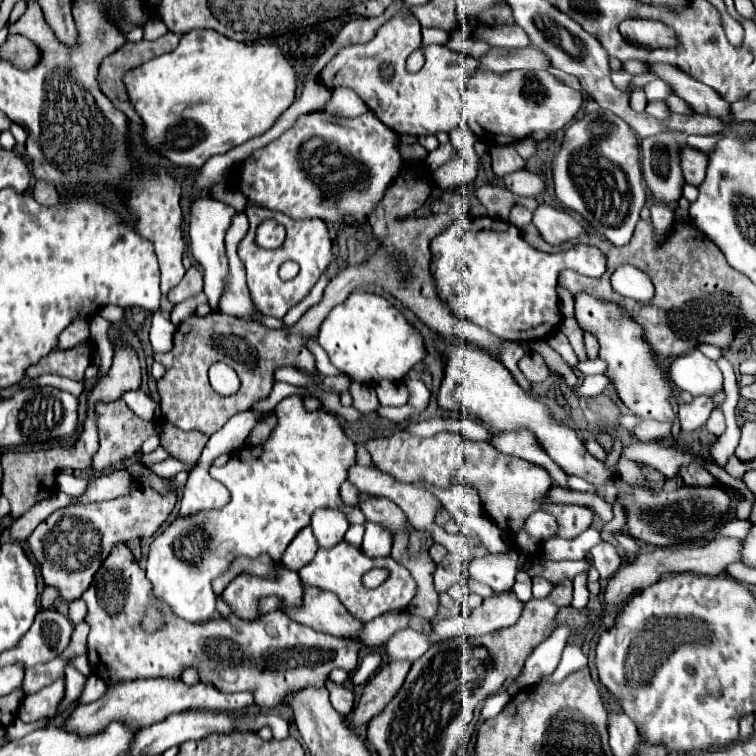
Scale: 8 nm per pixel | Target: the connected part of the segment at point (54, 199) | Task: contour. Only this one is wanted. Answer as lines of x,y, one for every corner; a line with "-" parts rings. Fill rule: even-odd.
36,181
34,189
32,189
32,195
38,199
38,203
44,203
44,205
54,205
58,203
58,191
50,185
50,183
42,183
42,181

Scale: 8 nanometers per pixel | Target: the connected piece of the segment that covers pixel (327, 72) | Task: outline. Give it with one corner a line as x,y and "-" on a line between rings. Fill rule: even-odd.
400,13
384,23
372,41
364,45
350,45
348,49
338,51
330,63
320,71
318,79
328,89
350,87
358,97
368,105
368,109
392,131
400,135
434,135
440,131
452,131
462,123
460,117
460,89
464,89
466,79
478,67
478,59
460,55
446,45
428,45
424,47
426,63
418,73
406,69
408,55
422,45
420,23
410,13
-
380,63
392,63
396,77
392,81
380,79

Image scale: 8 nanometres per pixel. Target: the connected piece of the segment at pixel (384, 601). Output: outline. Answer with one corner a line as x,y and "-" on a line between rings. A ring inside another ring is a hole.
346,541
338,543
336,547
332,547
330,551
320,551
316,553
316,557
298,571
302,583
310,585
310,587
318,587
324,591
332,591
338,595
338,599
342,601
342,605
360,621
368,623
374,617
388,613
388,611
396,611
396,609
406,609
408,603
412,601
414,593
416,593
416,583
412,579
412,575
408,575
408,569
398,565
392,557
378,557
378,559
370,559
362,553
362,549
350,547
-
370,569
388,569
388,579
376,587
376,589
366,589
362,585
362,575
368,573

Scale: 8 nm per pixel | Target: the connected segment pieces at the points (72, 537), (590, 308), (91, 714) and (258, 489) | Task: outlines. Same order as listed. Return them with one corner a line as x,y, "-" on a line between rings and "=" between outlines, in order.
134,483
134,489
126,497
116,497
102,503
76,503
62,507
48,515
28,537
32,555
42,567
42,577
48,587
58,589
64,601
80,599
90,587
94,573
102,565
102,559
110,553
118,541
128,543
136,537
152,537
156,529
168,519
176,505
176,493
158,495
144,483
=
586,293
574,297
574,315
584,331
592,331
598,337
600,357
608,363
606,375
614,383
618,397
624,401
624,405
642,419
676,423
674,409
668,401
674,387
668,381
666,373
654,361
650,347
642,341
640,325
636,325
628,315
620,315
620,311
612,303
604,303
=
138,679
126,681
118,687
106,691
106,695
90,705
78,705
62,723
64,731
74,731
76,735
98,735
108,727
108,723
118,721
128,729
138,731
152,723
166,719
172,713
182,713
188,709
206,709
206,711
240,711
252,703
250,693
220,693
206,683
186,687
182,681
168,679
=
298,395
282,399
274,407
274,415
278,419
276,427
264,443
234,451
224,467
210,467
210,475
224,483
230,491
228,505
222,509
198,511
186,517
178,515
150,543
146,575
152,581
154,599
170,605
172,611
186,621
202,623
214,617
216,595
212,591
212,581
226,573
234,559
258,557
260,553
268,553
270,557
280,559
294,535
310,523
310,517
316,509
338,507
348,513
350,523
366,525
366,517
362,515
360,507
348,507
338,497
338,489
346,481
346,471
354,465
354,441
344,433
340,419
324,409
308,411
302,397

